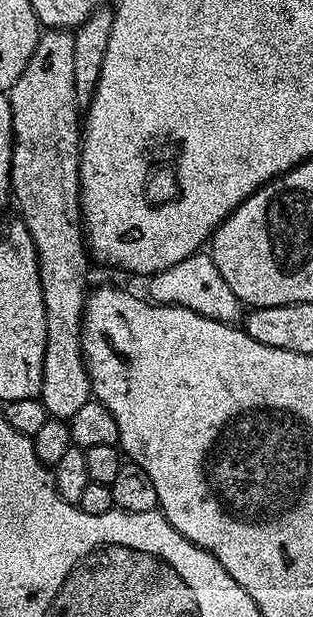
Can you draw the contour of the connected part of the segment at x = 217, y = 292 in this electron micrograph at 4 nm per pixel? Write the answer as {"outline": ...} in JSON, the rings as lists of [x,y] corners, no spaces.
{"outline":[[[199,250],[193,256],[184,258],[184,262],[176,262],[176,266],[168,266],[168,270],[158,272],[149,277],[149,299],[155,304],[179,304],[204,318],[212,318],[216,322],[234,324],[244,316],[242,301],[232,294],[228,282],[220,278],[220,270],[216,270],[214,260],[205,251]]]}

